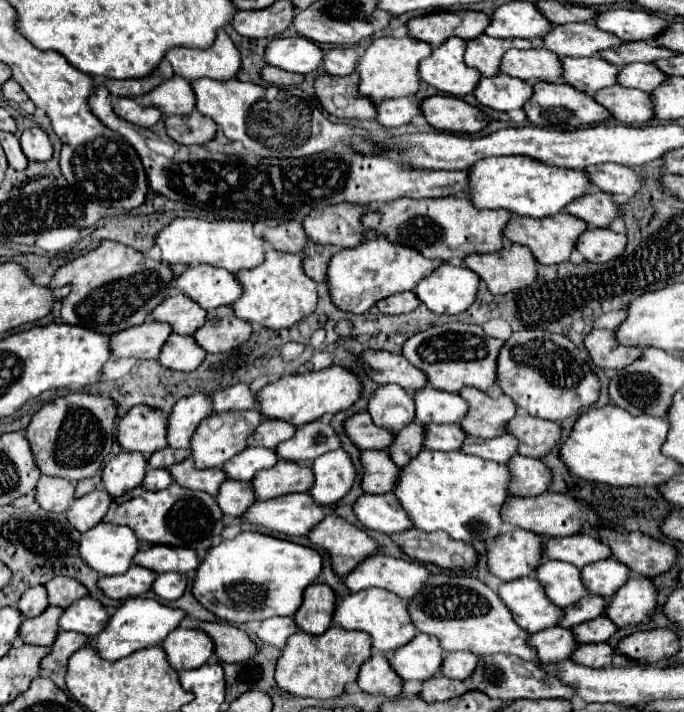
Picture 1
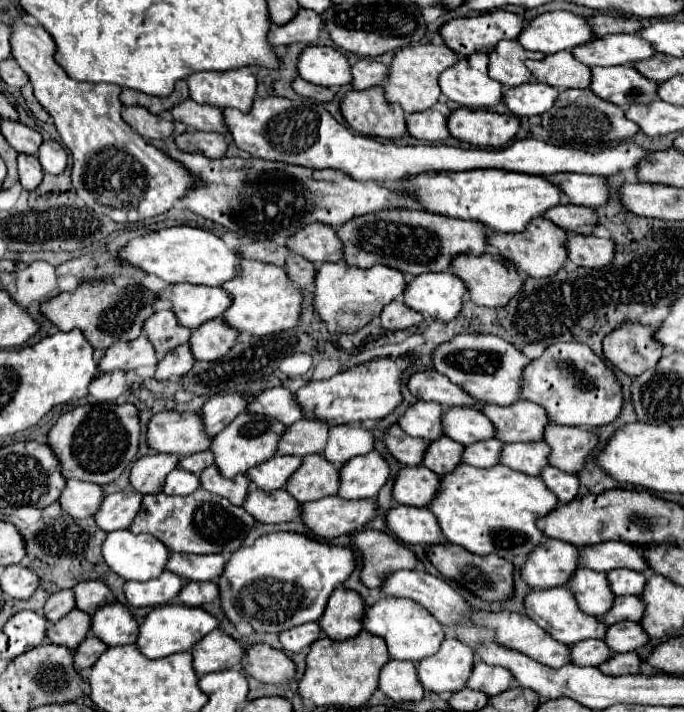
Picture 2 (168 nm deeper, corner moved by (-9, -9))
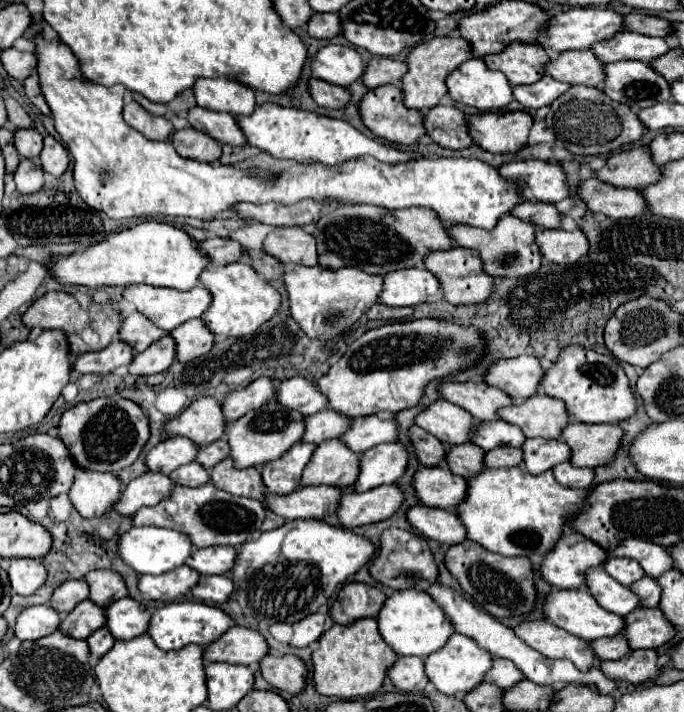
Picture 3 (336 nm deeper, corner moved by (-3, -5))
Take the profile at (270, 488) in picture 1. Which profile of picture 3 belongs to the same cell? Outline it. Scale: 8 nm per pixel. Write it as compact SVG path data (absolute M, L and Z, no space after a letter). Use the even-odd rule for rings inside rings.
M324 441L316 447L312 461L304 467L300 483L302 487L330 485L344 489L358 477L358 459L360 455L352 453L342 441Z

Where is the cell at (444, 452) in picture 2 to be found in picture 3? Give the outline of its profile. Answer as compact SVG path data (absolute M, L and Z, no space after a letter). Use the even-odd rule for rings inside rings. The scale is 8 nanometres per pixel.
M464 443L464 445L452 445L444 461L448 463L452 473L460 477L472 477L484 467L482 457L484 457L482 449L478 449L474 443Z

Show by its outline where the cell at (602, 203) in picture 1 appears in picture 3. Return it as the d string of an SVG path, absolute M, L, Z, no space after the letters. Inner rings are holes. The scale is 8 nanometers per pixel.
M524 201L518 203L516 209L512 209L512 215L516 215L522 221L532 221L536 227L546 227L546 229L560 229L562 225L562 215L552 203Z

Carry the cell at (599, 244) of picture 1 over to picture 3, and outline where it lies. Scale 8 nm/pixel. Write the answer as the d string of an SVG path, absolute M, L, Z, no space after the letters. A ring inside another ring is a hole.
M538 229L536 241L544 259L552 263L576 263L584 253L588 253L588 239L580 229Z

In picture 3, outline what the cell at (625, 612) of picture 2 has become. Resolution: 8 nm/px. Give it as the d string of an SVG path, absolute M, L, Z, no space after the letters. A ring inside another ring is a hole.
M642 577L640 581L630 585L632 593L640 597L640 607L658 607L660 601L660 587L652 577Z

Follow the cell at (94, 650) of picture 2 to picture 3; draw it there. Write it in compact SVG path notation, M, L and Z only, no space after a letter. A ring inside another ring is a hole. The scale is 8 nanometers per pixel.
M100 627L96 633L92 633L88 639L86 639L86 643L88 643L88 647L90 647L90 655L92 657L102 657L102 655L106 655L110 649L112 649L112 645L114 645L114 641L112 641L112 635L108 633L108 629L106 627Z

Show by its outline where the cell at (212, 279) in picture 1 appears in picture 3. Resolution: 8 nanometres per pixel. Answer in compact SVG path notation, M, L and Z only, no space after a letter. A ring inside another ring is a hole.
M132 285L132 287L126 287L124 299L134 303L140 313L144 313L148 319L152 319L154 325L158 325L164 331L174 331L178 325L186 323L188 319L202 317L202 313L212 303L208 289L204 289L202 285L196 285L190 291L178 291L178 289L168 289L168 287L152 287L152 285Z

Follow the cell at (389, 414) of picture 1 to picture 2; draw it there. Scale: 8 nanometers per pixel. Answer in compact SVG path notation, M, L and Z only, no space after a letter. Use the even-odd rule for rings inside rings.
M418 401L416 405L408 407L408 411L402 415L398 425L414 437L422 437L426 441L436 441L438 437L444 435L442 413L444 413L442 405Z

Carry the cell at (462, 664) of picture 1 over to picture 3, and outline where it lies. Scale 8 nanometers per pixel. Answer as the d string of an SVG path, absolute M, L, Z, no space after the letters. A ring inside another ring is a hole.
M492 659L492 669L488 669L488 673L484 675L486 683L492 683L500 689L508 689L516 685L520 679L522 679L522 673L508 659Z

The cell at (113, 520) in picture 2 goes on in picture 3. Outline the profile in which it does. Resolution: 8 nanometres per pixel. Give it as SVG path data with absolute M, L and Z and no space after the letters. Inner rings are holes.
M144 473L122 489L122 495L112 505L112 509L118 515L132 517L140 507L156 505L162 497L168 497L172 489L174 483L170 477L162 473Z

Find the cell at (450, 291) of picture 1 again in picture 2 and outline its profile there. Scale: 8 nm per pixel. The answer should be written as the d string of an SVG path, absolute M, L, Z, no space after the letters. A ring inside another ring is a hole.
M446 271L446 273L422 273L418 277L412 277L406 283L402 301L404 305L408 305L410 309L418 311L418 313L426 313L432 319L438 321L452 321L458 315L458 309L462 307L462 297L466 293L466 287L462 285L462 281L458 281L458 277L454 277L454 273Z

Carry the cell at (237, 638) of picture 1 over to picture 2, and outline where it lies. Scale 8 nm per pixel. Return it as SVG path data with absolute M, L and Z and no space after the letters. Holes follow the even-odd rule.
M254 645L242 661L246 675L262 683L286 683L296 675L296 663L270 645Z

